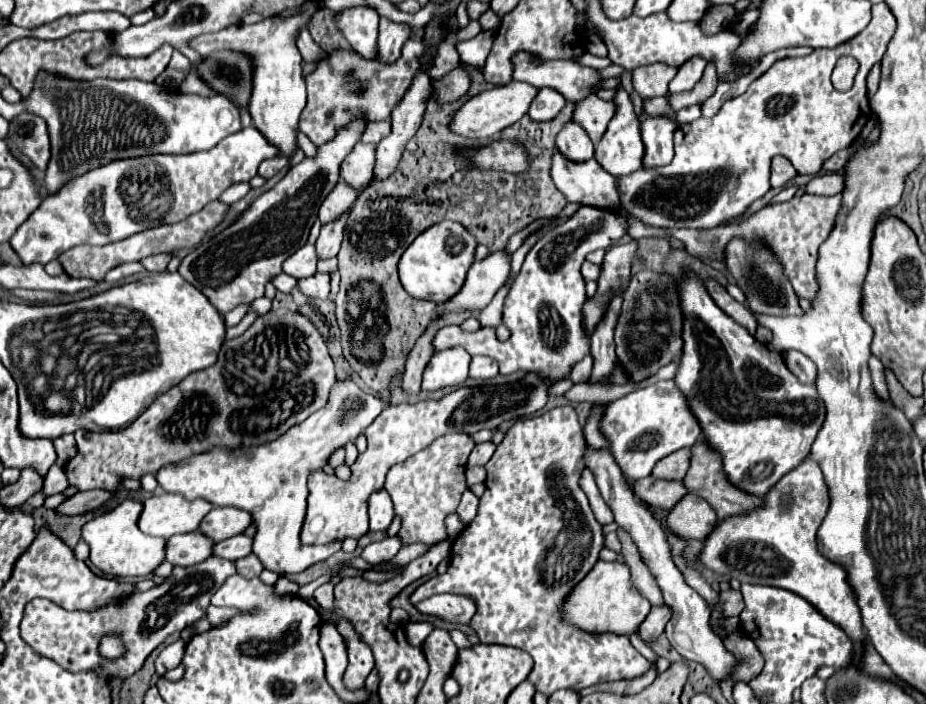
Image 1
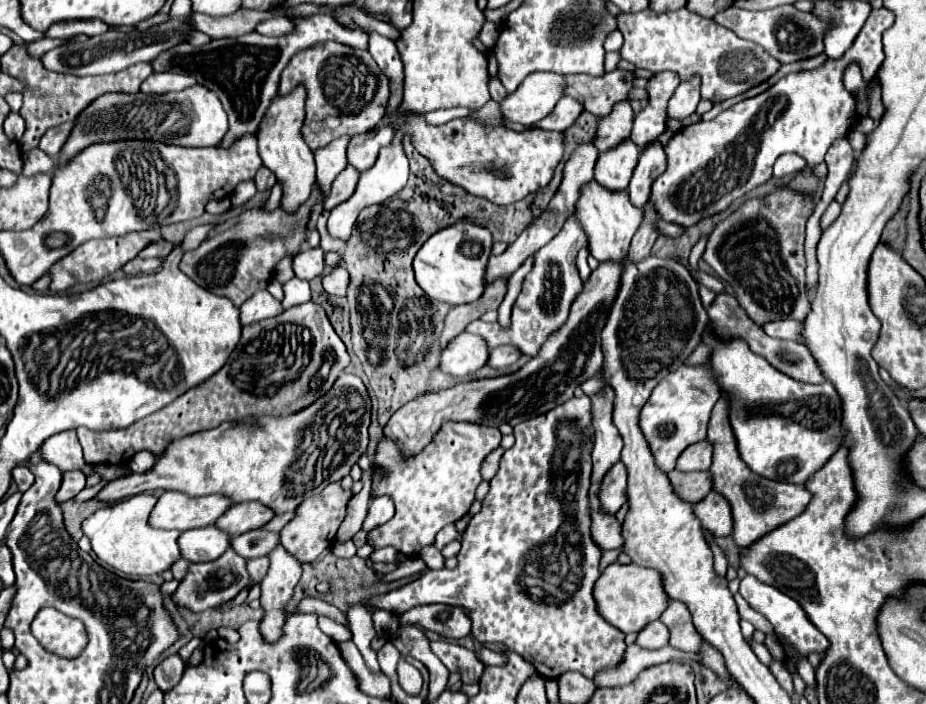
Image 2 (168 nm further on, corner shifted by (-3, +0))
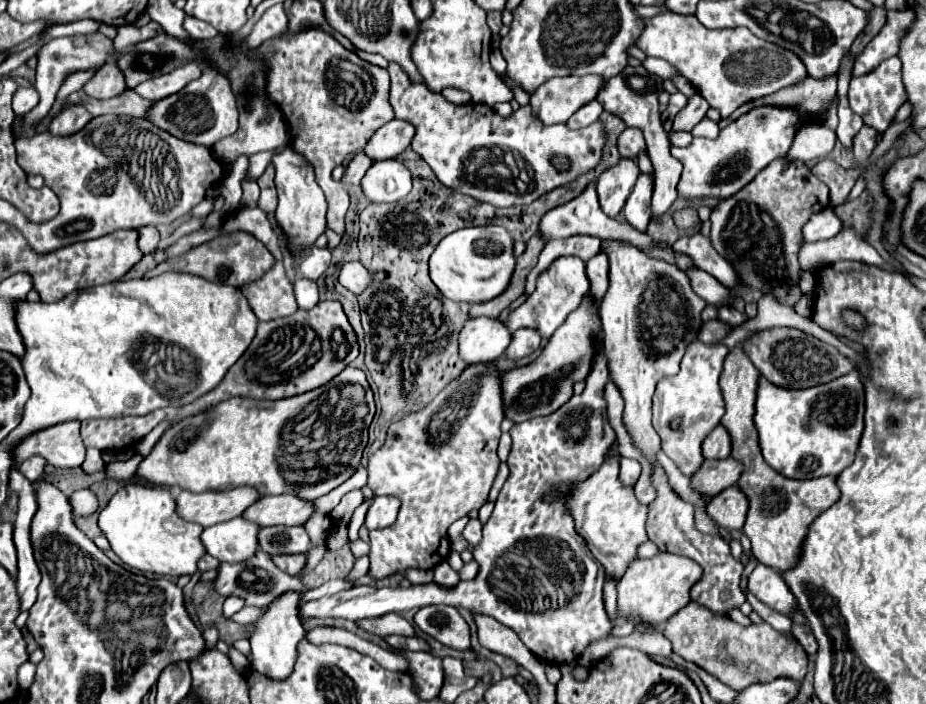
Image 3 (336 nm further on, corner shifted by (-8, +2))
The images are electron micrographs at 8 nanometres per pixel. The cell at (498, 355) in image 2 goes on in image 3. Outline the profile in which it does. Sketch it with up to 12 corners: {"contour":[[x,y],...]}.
{"contour":[[531,329],[515,331],[505,351],[509,359],[531,355],[541,335]]}

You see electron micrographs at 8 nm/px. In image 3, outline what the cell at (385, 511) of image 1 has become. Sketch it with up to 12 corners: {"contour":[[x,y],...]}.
{"contour":[[375,497],[367,511],[367,529],[393,525],[401,503]]}

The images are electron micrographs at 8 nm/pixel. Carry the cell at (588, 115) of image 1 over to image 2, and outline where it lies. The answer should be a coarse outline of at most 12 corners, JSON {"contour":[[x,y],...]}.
{"contour":[[614,105],[598,119],[596,149],[608,151],[630,137],[632,107]]}

